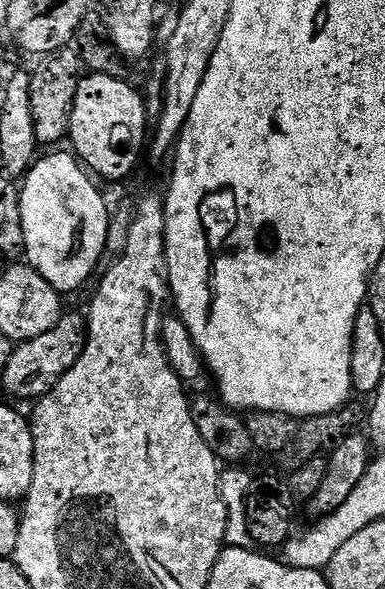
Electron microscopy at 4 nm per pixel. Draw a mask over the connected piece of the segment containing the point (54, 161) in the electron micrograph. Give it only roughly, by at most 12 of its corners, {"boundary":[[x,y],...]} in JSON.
{"boundary":[[73,153],[20,186],[24,258],[63,295],[94,274],[112,221]]}

